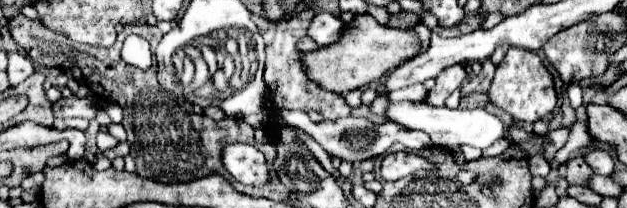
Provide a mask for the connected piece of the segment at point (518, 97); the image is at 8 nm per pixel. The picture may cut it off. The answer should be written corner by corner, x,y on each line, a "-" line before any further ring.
509,49
505,59
497,65
495,79
489,89
489,101
511,113
513,119
535,123
555,109
557,93
553,77
537,53
525,49

